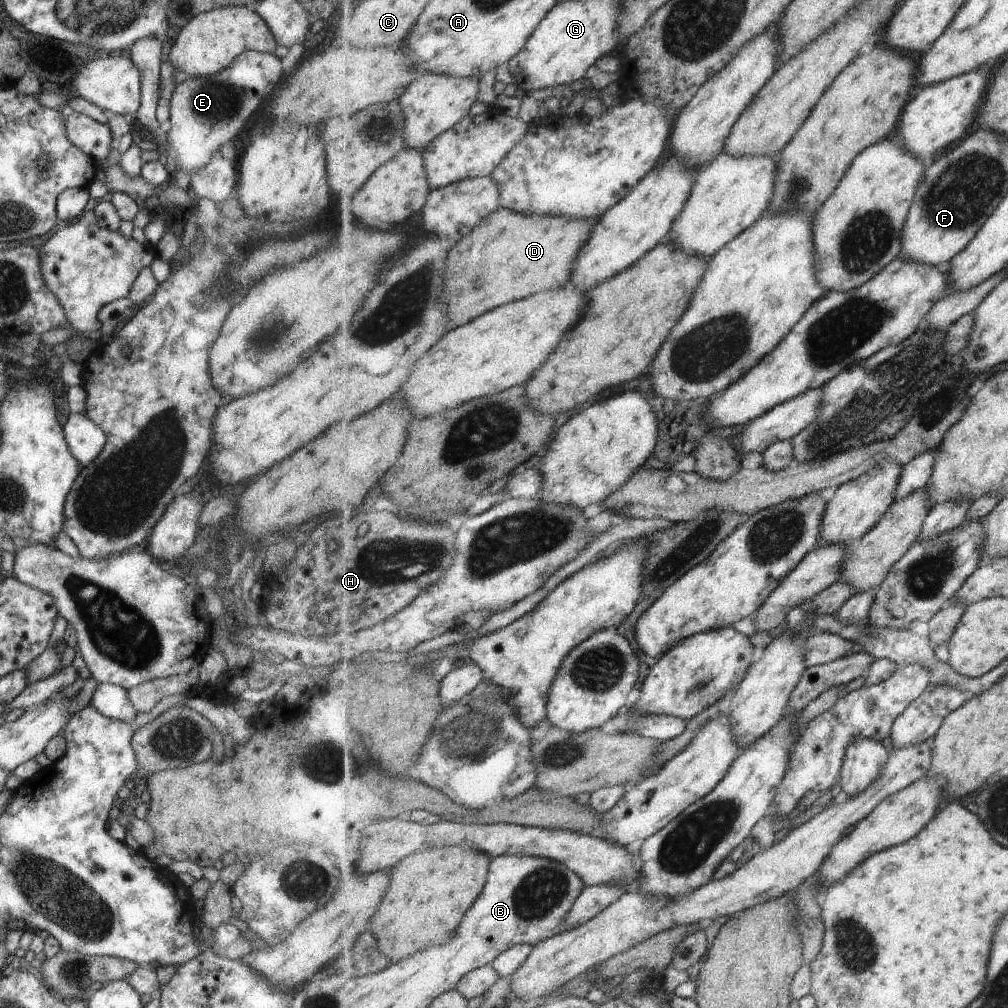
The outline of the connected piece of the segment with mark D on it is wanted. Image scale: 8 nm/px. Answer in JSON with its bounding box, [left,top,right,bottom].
[446,209,599,330]

